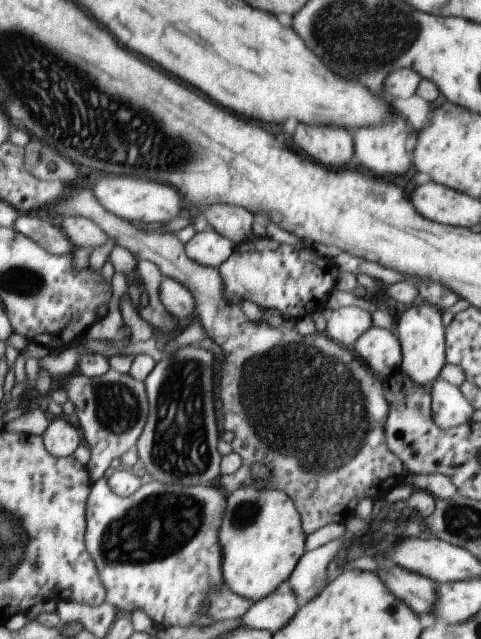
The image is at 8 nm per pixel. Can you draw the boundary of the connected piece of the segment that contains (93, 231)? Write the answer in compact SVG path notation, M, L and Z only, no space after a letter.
M68 215L62 227L77 249L102 247L109 238L98 223L82 215Z

